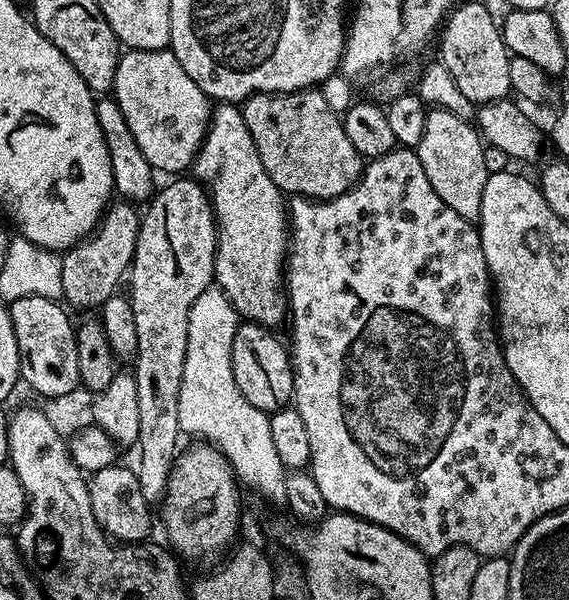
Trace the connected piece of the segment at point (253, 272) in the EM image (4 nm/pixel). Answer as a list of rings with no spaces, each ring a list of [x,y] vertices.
[[[238,104],[214,106],[211,125],[195,156],[193,173],[205,183],[215,210],[219,247],[215,251],[214,284],[231,300],[240,318],[268,327],[276,327],[282,321],[284,324],[289,317],[285,292],[289,205],[283,190],[269,179]]]

